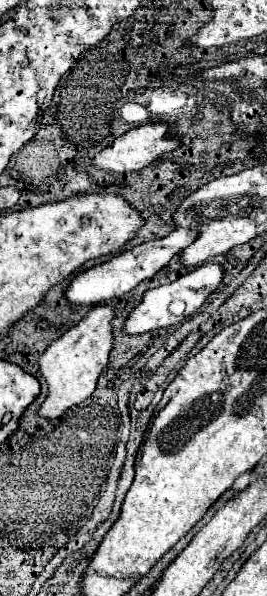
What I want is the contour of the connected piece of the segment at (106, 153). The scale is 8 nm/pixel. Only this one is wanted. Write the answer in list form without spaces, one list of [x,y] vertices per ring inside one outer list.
[[[156,123],[156,125],[140,125],[134,127],[130,131],[126,131],[124,135],[116,137],[112,145],[104,147],[94,159],[92,165],[110,173],[128,173],[128,171],[138,171],[142,167],[146,167],[148,163],[152,163],[154,159],[158,159],[160,155],[172,151],[178,147],[178,141],[170,135],[168,125],[164,123]]]

